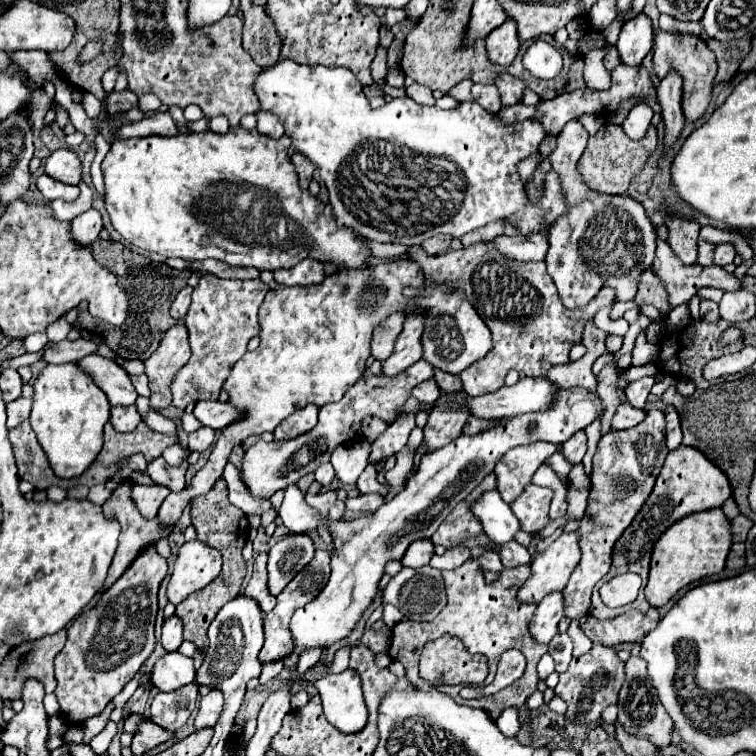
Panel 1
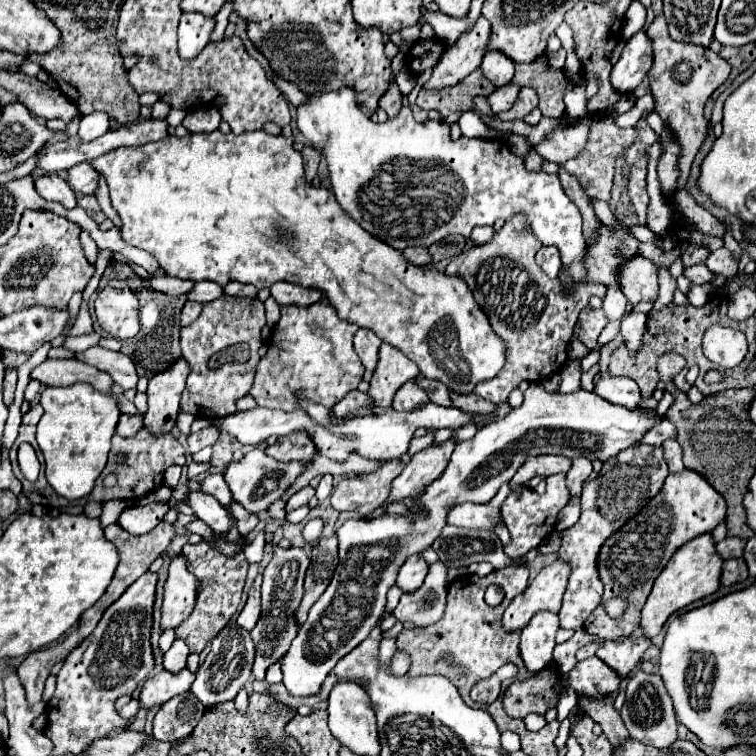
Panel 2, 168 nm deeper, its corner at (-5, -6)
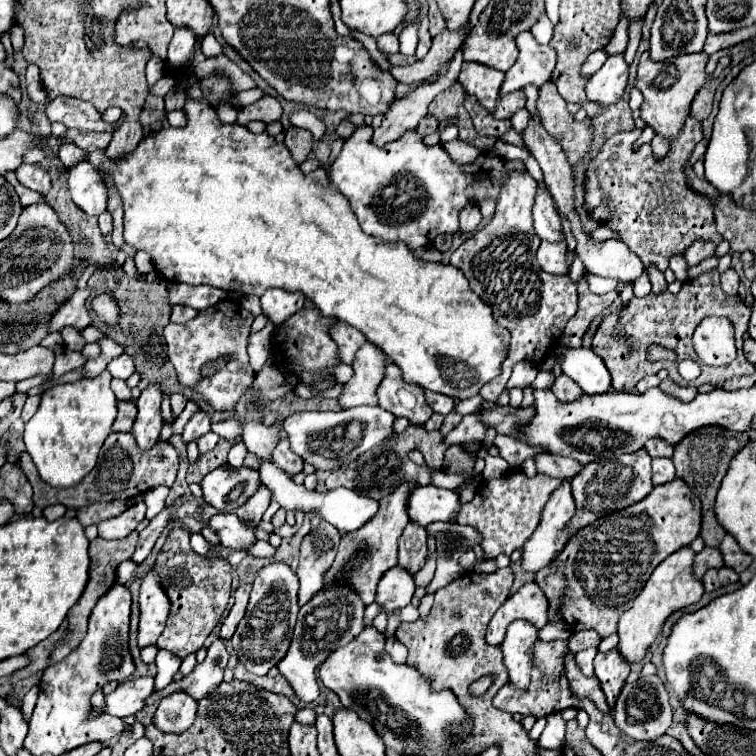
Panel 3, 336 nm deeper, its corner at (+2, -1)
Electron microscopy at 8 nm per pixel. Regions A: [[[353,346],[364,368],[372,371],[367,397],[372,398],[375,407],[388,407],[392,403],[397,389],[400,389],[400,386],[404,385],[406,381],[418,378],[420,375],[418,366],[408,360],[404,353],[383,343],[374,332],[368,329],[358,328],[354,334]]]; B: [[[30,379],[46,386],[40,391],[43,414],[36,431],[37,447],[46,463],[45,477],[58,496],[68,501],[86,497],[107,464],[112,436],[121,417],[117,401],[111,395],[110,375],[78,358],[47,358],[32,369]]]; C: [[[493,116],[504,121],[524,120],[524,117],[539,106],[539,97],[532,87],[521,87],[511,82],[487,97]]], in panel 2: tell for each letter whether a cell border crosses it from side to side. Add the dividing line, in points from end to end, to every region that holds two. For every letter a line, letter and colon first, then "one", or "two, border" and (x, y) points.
A: two, border (382, 342), (378, 349), (377, 362), (373, 372)
B: two, border (46, 387), (66, 386), (82, 381), (110, 395)
C: two, border (521, 87), (510, 108), (499, 112), (497, 115)

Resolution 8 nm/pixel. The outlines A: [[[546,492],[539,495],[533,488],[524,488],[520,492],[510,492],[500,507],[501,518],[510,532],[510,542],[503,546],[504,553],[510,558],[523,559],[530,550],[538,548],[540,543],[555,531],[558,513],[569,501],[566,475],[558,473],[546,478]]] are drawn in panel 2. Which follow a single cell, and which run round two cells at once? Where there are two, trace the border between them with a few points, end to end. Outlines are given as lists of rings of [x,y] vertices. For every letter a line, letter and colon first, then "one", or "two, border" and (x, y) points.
A: one

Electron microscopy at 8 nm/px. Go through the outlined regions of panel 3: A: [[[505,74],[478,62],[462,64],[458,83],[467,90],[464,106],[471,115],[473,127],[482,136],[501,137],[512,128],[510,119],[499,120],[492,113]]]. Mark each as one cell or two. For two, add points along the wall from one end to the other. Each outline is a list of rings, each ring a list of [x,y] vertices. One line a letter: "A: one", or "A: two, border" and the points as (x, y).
A: two, border (467, 95), (472, 94), (491, 112)

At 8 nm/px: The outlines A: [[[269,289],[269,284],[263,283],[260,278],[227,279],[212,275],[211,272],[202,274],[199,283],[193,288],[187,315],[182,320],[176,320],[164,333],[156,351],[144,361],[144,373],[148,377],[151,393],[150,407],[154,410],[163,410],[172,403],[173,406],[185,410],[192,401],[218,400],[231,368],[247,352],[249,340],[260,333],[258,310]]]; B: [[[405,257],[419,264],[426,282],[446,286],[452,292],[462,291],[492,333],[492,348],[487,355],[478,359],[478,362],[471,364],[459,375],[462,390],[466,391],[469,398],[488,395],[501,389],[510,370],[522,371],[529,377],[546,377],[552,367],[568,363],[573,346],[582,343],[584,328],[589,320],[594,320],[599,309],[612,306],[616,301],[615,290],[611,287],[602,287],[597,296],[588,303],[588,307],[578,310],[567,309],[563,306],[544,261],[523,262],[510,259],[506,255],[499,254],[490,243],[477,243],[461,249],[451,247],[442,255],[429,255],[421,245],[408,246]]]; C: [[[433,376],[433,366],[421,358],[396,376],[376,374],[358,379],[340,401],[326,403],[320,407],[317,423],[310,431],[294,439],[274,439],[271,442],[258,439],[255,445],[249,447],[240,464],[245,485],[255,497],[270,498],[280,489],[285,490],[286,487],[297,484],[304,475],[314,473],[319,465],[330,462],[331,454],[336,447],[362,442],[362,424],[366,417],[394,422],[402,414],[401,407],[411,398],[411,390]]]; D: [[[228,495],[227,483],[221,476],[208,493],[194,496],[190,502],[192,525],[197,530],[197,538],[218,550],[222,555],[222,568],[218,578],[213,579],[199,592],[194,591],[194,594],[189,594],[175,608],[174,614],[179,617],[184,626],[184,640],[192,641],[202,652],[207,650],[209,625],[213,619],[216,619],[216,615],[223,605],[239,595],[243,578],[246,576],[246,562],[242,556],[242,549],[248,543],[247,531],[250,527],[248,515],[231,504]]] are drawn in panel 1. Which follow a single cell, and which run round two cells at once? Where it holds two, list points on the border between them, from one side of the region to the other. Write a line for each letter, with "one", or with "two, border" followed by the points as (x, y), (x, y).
A: two, border (183, 319), (187, 332), (190, 356), (174, 375), (170, 383), (169, 389), (172, 402)
B: one
C: one
D: one

